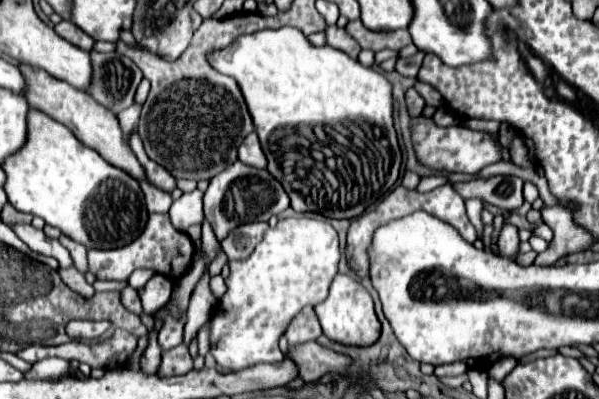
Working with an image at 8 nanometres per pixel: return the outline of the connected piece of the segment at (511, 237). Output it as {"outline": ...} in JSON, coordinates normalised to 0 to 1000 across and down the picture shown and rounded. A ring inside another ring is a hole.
{"outline":[[[843,564],[836,574],[836,589],[830,599],[830,619],[833,619],[833,639],[856,649],[866,634],[866,589],[863,589],[863,569],[856,564]]]}

